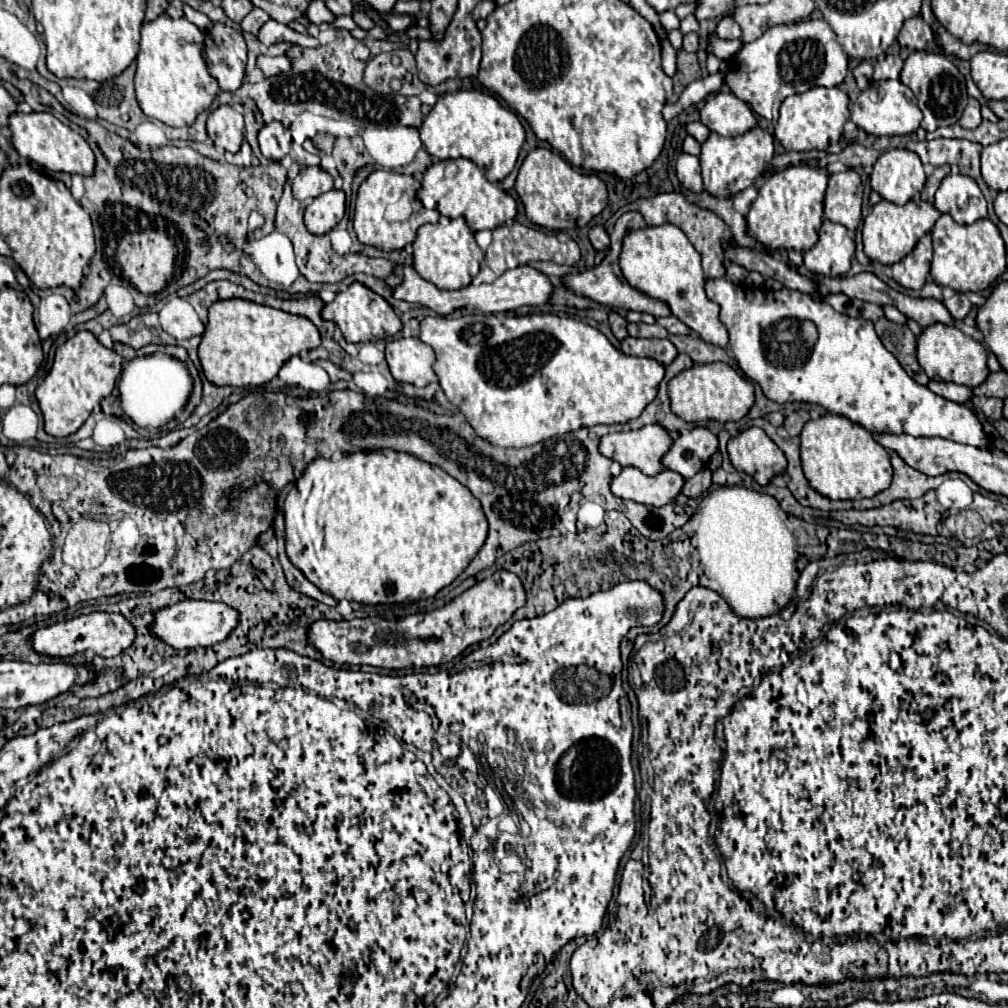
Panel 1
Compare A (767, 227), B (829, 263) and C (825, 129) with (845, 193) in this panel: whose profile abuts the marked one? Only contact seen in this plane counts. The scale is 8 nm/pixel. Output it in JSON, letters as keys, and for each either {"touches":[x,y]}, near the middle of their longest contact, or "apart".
{"A":{"touches":[824,196]},"B":{"touches":[840,223]},"C":"apart"}

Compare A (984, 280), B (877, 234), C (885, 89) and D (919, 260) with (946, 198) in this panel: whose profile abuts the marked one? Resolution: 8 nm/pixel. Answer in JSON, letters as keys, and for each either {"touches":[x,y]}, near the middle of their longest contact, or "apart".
{"A":{"touches":[962,224]},"B":{"touches":[936,208]},"C":"apart","D":"apart"}

